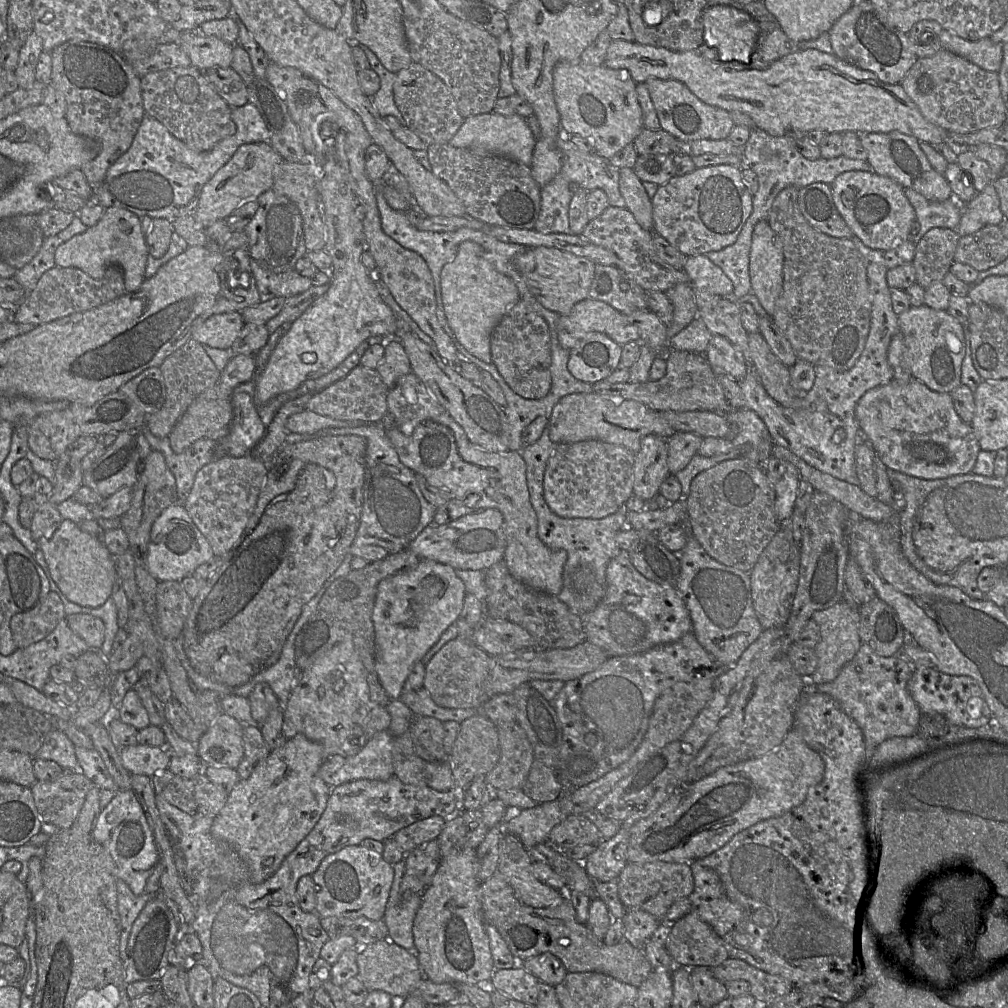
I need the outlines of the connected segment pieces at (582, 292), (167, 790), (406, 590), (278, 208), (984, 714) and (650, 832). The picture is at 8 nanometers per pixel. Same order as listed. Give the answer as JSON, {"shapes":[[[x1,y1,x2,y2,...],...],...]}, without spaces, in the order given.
{"shapes":[[[545,246,528,248,514,258,513,264,540,304,560,316,569,314,577,303,588,298,596,267,588,258]],[[168,768,153,775,152,783,156,795,161,795,169,803,190,815,216,817,228,799,228,794,214,785,204,772,193,778,182,778]],[[423,559,412,570,381,580,377,587,372,620,375,629,375,669,391,699,399,699,416,662,440,640,445,630,461,616,467,594,455,569]],[[269,189,258,199,258,209,244,232,248,238,250,265,260,295,265,302,276,297,290,298,313,286,310,278,300,275,295,265,307,253,302,216,298,207,287,197]],[[936,667,915,668,907,688,923,715,940,714,951,723,968,728,979,728,995,722,982,689,977,681,969,676,956,676,940,672]],[[793,727,775,750,760,757,724,766,672,793,651,815,630,827,627,860,629,863,691,863,723,847,738,832,761,821,781,816,802,804,809,791,825,773,822,757,807,745,797,727]]]}

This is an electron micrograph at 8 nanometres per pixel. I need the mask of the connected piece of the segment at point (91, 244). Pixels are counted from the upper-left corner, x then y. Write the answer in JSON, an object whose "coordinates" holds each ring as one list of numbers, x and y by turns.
{"coordinates":[[108,207,95,225,59,245,54,260,56,266,78,268,93,279,102,279,108,266,119,265,123,269,126,291,134,292,144,281,147,256,140,217,123,208]]}

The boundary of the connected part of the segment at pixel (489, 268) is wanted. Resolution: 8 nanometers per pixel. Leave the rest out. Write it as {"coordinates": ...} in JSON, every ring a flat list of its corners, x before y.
{"coordinates":[[468,240,459,245,455,258,441,270,440,286,444,312,458,341,479,360,492,363,491,333,520,300,514,281,495,269,478,243]]}

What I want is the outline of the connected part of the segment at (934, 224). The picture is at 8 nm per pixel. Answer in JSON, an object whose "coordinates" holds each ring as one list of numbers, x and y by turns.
{"coordinates":[[904,188,904,193,915,210,916,222,920,226,917,235,911,235,910,229,908,240,915,243,919,242,923,235,932,228,956,230,964,212,964,207,967,205,954,193,944,201,928,200,910,188]]}

